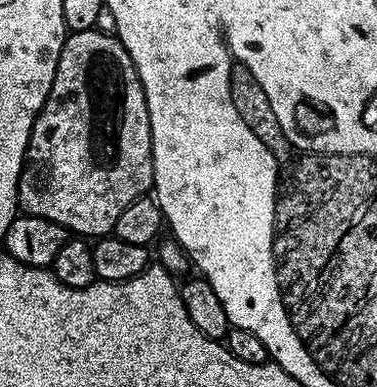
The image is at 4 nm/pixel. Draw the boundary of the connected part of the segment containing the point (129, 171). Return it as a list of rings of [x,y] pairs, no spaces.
[[[97,30],[86,32],[70,32],[67,35],[64,46],[60,50],[60,62],[56,66],[56,78],[52,78],[52,90],[48,90],[48,98],[40,114],[35,118],[32,126],[30,141],[26,147],[26,157],[20,170],[18,179],[18,206],[27,216],[39,216],[48,218],[48,222],[56,222],[64,226],[67,233],[77,234],[82,238],[101,238],[113,233],[116,226],[116,218],[136,198],[147,195],[154,186],[154,159],[152,158],[152,138],[150,137],[150,119],[148,118],[148,102],[146,91],[142,89],[142,83],[138,77],[136,66],[124,50],[124,46],[118,41],[117,35],[109,36]]]

